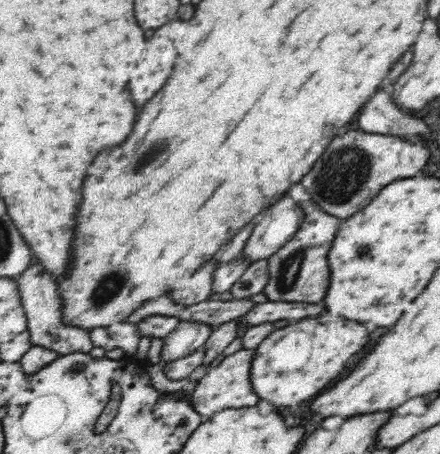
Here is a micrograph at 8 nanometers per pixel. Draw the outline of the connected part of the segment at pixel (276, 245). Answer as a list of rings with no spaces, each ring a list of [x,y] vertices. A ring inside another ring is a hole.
[[[280,197],[280,202],[268,208],[255,224],[240,256],[251,263],[270,258],[298,233],[303,219],[304,210],[292,197]]]

